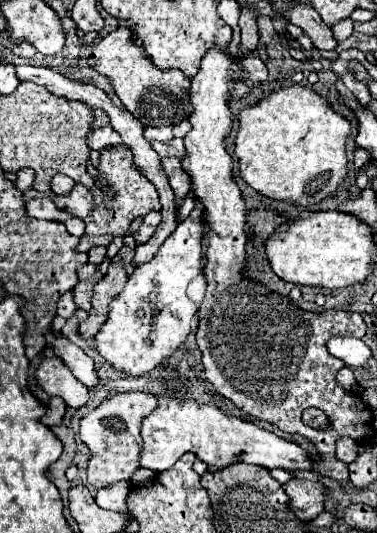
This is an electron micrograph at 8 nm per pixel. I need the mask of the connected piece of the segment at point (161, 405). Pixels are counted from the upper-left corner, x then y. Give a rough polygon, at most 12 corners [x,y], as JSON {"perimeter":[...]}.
{"perimeter":[[157,396],[141,424],[141,466],[185,452],[311,470],[305,450],[215,404]]}

